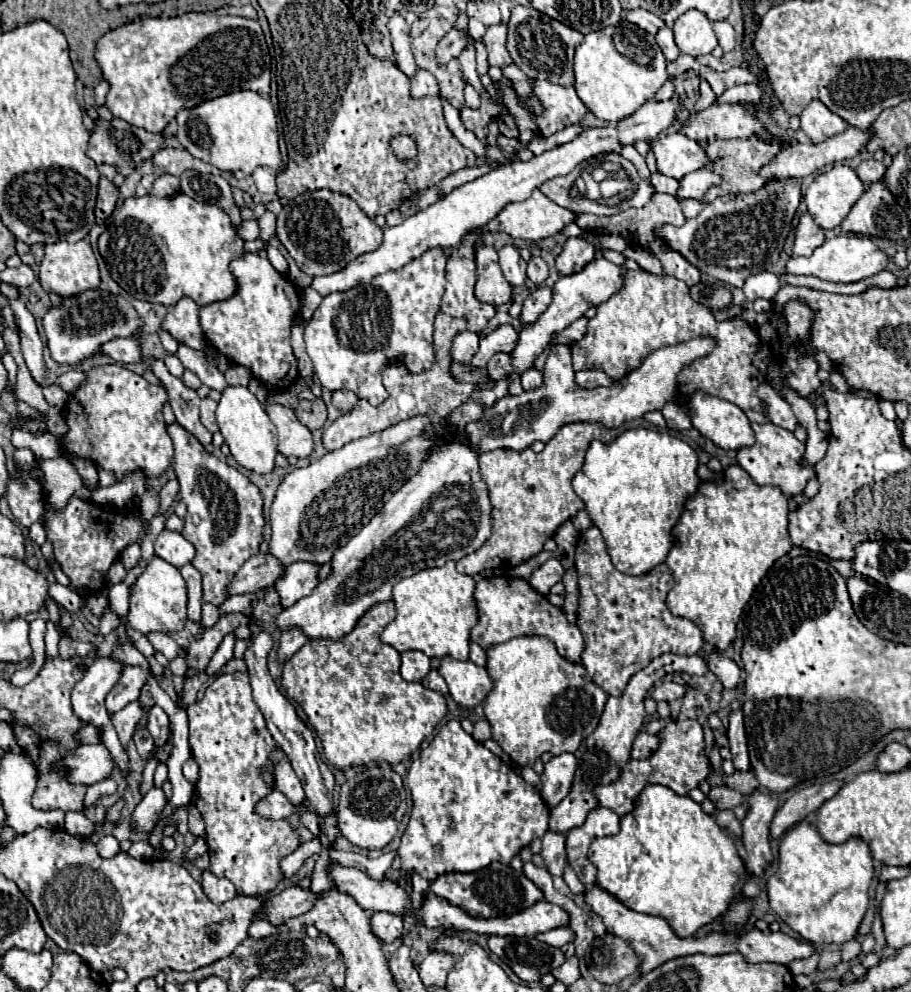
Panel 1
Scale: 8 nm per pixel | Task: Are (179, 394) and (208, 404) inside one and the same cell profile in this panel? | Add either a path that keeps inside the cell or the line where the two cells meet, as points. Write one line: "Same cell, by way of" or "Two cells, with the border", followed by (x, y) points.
Two cells, with the border (202, 400), (200, 404), (200, 420), (204, 427), (206, 427), (206, 429), (208, 429), (208, 431), (212, 433), (212, 435)

